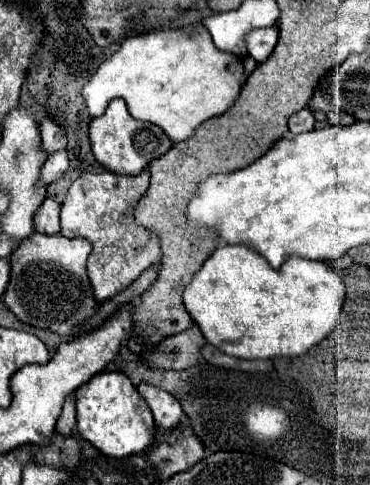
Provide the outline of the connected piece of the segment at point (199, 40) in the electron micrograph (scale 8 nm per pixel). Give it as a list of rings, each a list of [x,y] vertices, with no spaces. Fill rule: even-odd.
[[[193,23],[193,25],[185,25],[181,29],[167,29],[167,31],[157,31],[157,33],[147,33],[147,35],[137,35],[137,37],[125,39],[121,43],[119,51],[113,53],[107,61],[103,61],[99,65],[97,73],[91,77],[91,81],[83,87],[83,99],[87,103],[89,115],[99,117],[105,113],[105,107],[109,105],[111,99],[123,97],[129,113],[135,119],[149,121],[149,123],[161,127],[167,133],[167,137],[171,139],[171,143],[177,145],[177,143],[193,137],[195,129],[203,121],[211,119],[211,117],[219,117],[231,107],[231,103],[239,95],[243,77],[245,77],[243,57],[219,51],[213,45],[207,29],[201,23]]]

